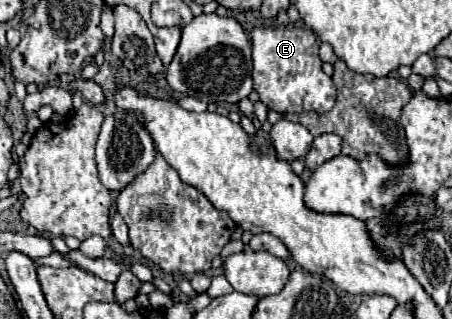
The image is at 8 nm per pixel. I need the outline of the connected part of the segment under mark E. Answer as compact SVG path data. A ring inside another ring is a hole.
M254 27L252 31L252 59L254 59L254 89L260 93L260 101L278 113L304 113L316 111L326 113L334 107L336 101L336 87L332 79L322 71L322 61L318 57L318 39L306 27Z

